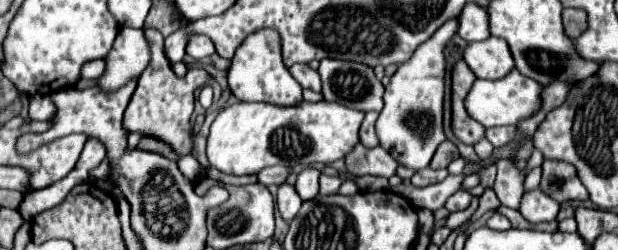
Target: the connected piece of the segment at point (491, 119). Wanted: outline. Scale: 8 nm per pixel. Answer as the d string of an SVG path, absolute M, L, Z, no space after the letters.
M512 69L506 77L500 81L486 81L476 79L472 89L468 91L464 105L472 119L482 123L484 127L496 127L496 125L516 125L520 119L536 113L540 109L540 91L542 85L520 75L520 71Z

